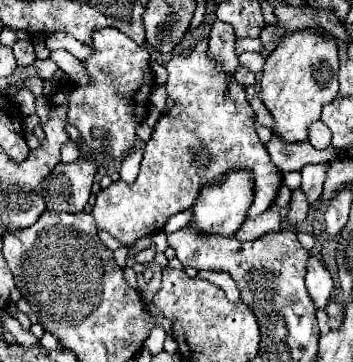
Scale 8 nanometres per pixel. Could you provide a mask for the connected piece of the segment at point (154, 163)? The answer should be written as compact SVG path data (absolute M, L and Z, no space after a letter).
M205 39L197 41L189 57L175 55L167 63L167 71L169 79L165 87L175 105L157 121L153 137L145 145L139 177L135 183L119 179L101 189L91 211L97 227L127 247L163 229L171 215L191 209L203 185L221 179L231 169L245 167L255 177L255 201L249 217L257 217L269 209L283 181L281 171L271 163L267 149L253 129L255 115L245 99L245 87L217 71L215 63L207 57Z

